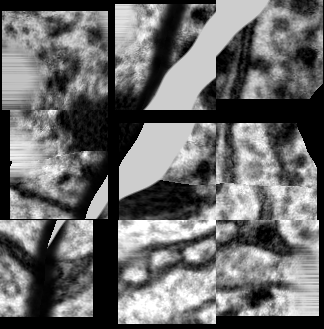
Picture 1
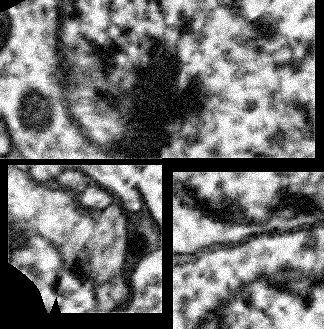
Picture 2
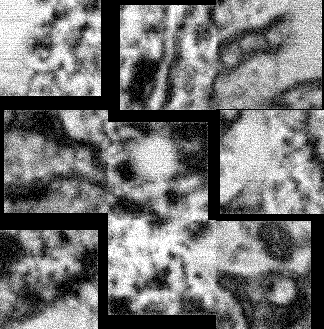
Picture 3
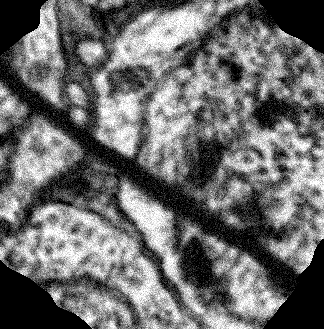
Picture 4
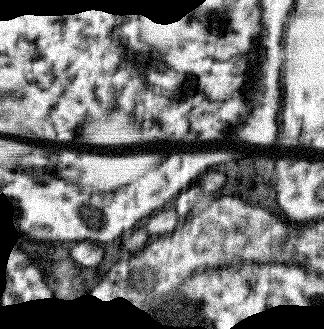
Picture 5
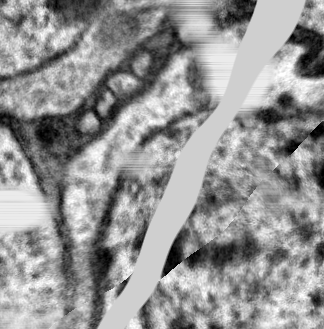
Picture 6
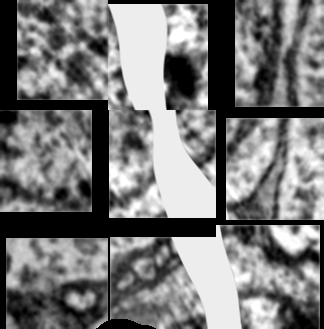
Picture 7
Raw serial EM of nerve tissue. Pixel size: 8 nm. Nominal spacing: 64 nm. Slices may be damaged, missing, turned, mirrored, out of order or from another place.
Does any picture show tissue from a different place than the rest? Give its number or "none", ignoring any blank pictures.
none

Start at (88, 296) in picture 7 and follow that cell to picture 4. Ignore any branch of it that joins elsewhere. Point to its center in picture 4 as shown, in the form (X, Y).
(89, 52)

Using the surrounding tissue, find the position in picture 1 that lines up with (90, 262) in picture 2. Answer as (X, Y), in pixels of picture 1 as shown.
(253, 283)

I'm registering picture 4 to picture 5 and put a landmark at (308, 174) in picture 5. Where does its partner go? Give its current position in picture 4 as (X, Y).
(65, 236)

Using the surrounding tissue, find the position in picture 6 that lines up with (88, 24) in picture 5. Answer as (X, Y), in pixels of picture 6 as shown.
(290, 297)

